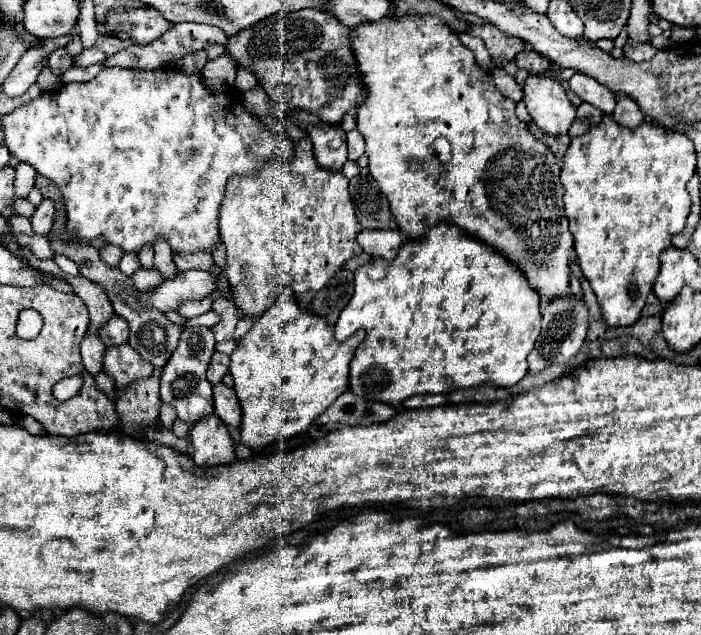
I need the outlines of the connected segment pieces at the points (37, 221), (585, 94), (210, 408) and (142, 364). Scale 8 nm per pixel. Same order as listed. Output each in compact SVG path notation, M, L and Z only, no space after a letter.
M44 199L42 205L36 209L36 213L30 217L30 223L34 225L36 235L48 235L54 219L54 203L50 199Z
M574 73L568 83L570 83L570 89L576 95L580 95L582 101L586 101L586 103L602 109L608 115L614 111L614 107L616 107L616 95L608 87L600 85L594 77L588 77L588 75L582 75L582 73Z
M192 327L184 329L180 343L172 357L168 359L162 377L160 377L160 397L164 403L172 405L178 413L178 419L194 425L202 417L208 417L214 413L214 403L212 403L212 385L206 379L206 367L210 363L210 357L214 353L214 335L208 327Z
M128 343L118 347L108 347L104 353L102 371L114 379L116 389L126 389L138 379L152 375L152 365L144 361Z

